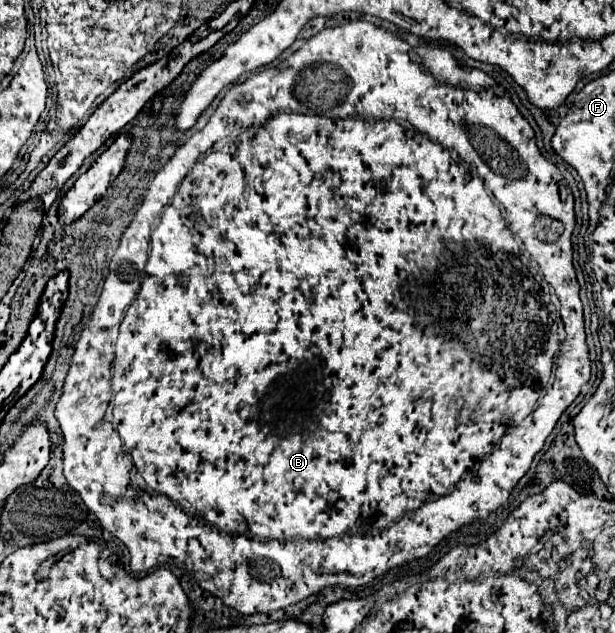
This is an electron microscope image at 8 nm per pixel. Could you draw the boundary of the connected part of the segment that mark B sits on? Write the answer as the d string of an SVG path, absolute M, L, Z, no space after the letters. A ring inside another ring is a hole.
M360 19L360 21L352 21L352 23L348 23L348 25L342 25L342 27L332 27L332 29L324 29L324 31L320 31L320 33L318 33L318 35L314 35L314 37L312 37L312 39L308 39L308 41L306 41L306 43L304 43L304 47L302 47L302 49L298 49L298 51L296 51L296 53L294 53L294 55L292 55L292 57L288 57L288 59L286 59L286 61L282 61L282 63L280 63L280 65L278 65L278 67L272 67L272 69L264 69L264 71L260 71L260 73L256 73L256 75L252 75L252 77L248 77L248 79L246 79L246 81L242 81L242 83L236 83L236 85L232 85L232 87L230 87L230 89L228 89L228 91L226 91L226 95L224 95L224 97L222 97L222 101L220 101L220 105L218 105L218 107L216 107L216 111L214 111L214 113L212 113L212 117L210 117L210 119L208 119L208 123L206 123L206 125L204 125L204 129L200 129L200 131L198 131L198 133L194 133L194 135L192 135L192 137L190 137L190 139L188 139L188 141L186 141L186 143L182 143L182 145L180 145L180 147L178 147L178 151L176 151L176 153L174 153L174 157L172 157L172 159L170 159L170 161L168 161L168 165L166 165L166 167L164 167L164 169L162 169L162 171L158 171L158 175L156 175L156 177L154 177L154 181L152 181L152 183L150 183L150 189L148 189L148 195L146 195L146 199L144 199L144 203L142 203L142 205L140 205L140 209L138 209L138 211L136 211L136 215L134 215L134 219L132 219L132 223L130 223L130 225L128 225L128 229L126 229L126 231L124 231L124 235L122 235L122 239L120 239L120 247L118 247L118 249L116 249L116 253L114 253L114 257L112 257L112 261L110 261L110 267L108 267L108 269L110 269L110 273L108 273L108 277L106 277L106 281L104 281L104 289L102 289L102 293L100 293L100 299L98 299L98 303L96 303L96 307L94 307L94 311L98 311L98 327L92 327L92 326L90 326L90 324L89 324L89 322L88 322L88 324L87 324L87 325L86 325L86 326L85 326L85 327L84 327L84 329L83 329L83 330L82 330L82 331L81 331L81 335L80 335L80 341L78 341L78 343L76 343L76 344L75 344L75 350L74 350L74 354L73 354L73 355L72 355L72 358L71 358L71 361L70 361L70 369L68 369L68 375L66 375L66 381L64 381L64 387L62 387L62 395L60 395L60 399L58 399L58 403L56 403L56 419L58 419L58 423L60 423L60 429L62 429L62 433L64 433L64 477L66 477L66 479L68 479L68 483L70 483L70 487L74 487L74 489L76 489L76 491L78 491L78 493L80 493L80 497L82 497L82 499L84 499L84 503L86 503L86 507L88 507L88 509L90 509L90 511L92 511L92 513L96 513L96 517L98 517L98 521L100 521L100 523L102 523L102 527L104 527L104 529L108 529L108 531L110 531L110 533L112 533L112 535L116 535L116 537L118 537L118 539L120 539L120 541L122 541L122 543L124 543L124 545L126 545L126 547L128 547L128 551L130 551L130 555L132 555L132 559L130 559L130 567L132 567L132 571L134 571L134 573L144 573L144 571L150 571L150 569L152 569L152 567L156 567L156 565L158 565L158 563L160 563L160 561L162 561L162 557L164 557L164 559L180 559L180 561L184 561L184 565L186 565L186 567L188 567L188 571L190 571L190 577L194 577L194 579L196 579L196 581L198 581L198 585L200 585L200 587L202 587L202 589L206 589L206 591L210 591L210 593L212 593L212 595L216 595L216 597L220 597L220 599L222 599L222 601L224 601L224 605L228 605L228 607L234 607L234 609L236 609L236 611L240 611L240 613L244 613L244 615L252 615L252 613L272 613L272 611L278 611L278 609L284 609L284 607L288 607L288 605L294 605L294 603L298 603L298 601L302 601L302 599L308 599L308 597L310 597L310 595L316 595L316 593L318 593L318 591L322 591L322 589L324 589L324 587L332 587L332 585L344 585L344 587L358 587L358 585L366 585L366 583L370 583L370 581L372 581L372 579L376 579L376 577L380 577L380 575L384 575L384 573L388 573L388 571L390 571L390 569L394 569L394 567L402 567L402 565L406 565L406 563L410 563L410 561L414 561L414 559L420 559L420 557L426 557L426 555L428 555L428 553L430 553L430 551L432 551L432 549L434 549L434 547L436 547L436 545L438 545L438 543L440 543L440 541L442 541L442 539L444 539L444 537L448 537L448 535L450 535L450 533L454 533L454 531L458 531L458 529L462 529L462 527L466 527L466 525L474 525L474 523L478 523L478 521L484 521L484 519L488 519L488 515L490 515L490 513L492 513L492 511L496 511L496 509L498 509L498 507L502 507L502 505L504 505L504 503L506 503L506 501L508 501L508 497L510 497L510 493L512 493L512 489L514 489L514 487L516 487L516 483L518 483L518 481L520 481L520 479L522 479L522 477L524 477L524 475L526 475L526 473L528 473L528 469L530 469L530 465L532 465L532 459L534 459L534 455L536 455L536 453L538 453L538 451L540 451L540 449L542 449L542 447L544 447L544 441L546 441L546 437L548 437L548 435L550 435L550 433L552 433L552 429L554 429L554 425L556 425L556 421L558 421L558 419L560 419L560 415L562 415L562 413L564 413L564 411L566 411L566 407L568 407L568 405L570 405L570 403L572 403L572 401L574 401L574 399L576 399L576 397L578 397L578 393L580 393L580 392L581 392L581 389L582 389L582 387L584 387L584 385L586 385L586 383L588 383L588 381L589 381L589 379L590 379L590 377L591 377L591 362L590 362L590 359L588 359L588 347L587 347L587 344L586 344L586 333L585 333L585 328L584 328L584 317L582 317L582 303L580 303L580 285L578 285L578 279L576 279L576 271L574 271L574 265L572 265L572 231L574 231L574 225L576 225L576 213L574 213L574 197L572 197L572 191L570 191L570 187L568 187L568 183L566 183L566 179L564 179L564 177L560 177L560 173L558 173L558 167L556 167L556 165L552 165L552 163L550 163L550 161L546 161L546 159L544 159L544 157L542 157L542 155L540 155L540 149L538 149L538 145L536 145L536 137L534 137L534 129L532 129L532 127L530 127L530 123L528 123L528 121L526 121L526 119L524 119L524 117L522 117L522 113L520 113L520 111L518 111L518 109L516 109L516 105L514 105L514 103L512 103L512 99L510 99L510 95L508 95L508 93L506 93L506 89L504 89L504 87L502 87L502 85L498 85L498 83L496 83L496 81L494 81L494 79L492 79L492 77L490 77L490 75L486 75L486 73L484 73L484 71L480 71L480 69L470 69L470 67L464 67L464 65L460 65L460 63L458 63L458 61L456 61L456 59L454 59L454 57L452 57L452 55L450 55L450 53L448 53L448 51L446 51L446 49L428 49L428 47L418 47L418 53L416 53L416 51L414 51L414 47L410 47L410 45L408 45L408 43L406 43L406 41L402 41L402 39L398 39L398 37L396 37L396 35L392 35L392 33L388 33L388 31L384 31L384 29L382 29L382 27L378 27L378 25L374 25L374 23L370 23L370 21L364 21L364 19ZM392 117L394 117L394 119L396 119L396 121L398 121L398 119L404 119L404 121L408 121L408 123L410 123L410 125L414 125L414 127L416 127L416 129L414 129L414 127L402 127L402 125L400 125L400 123L396 123L396 121L392 121ZM240 127L244 127L244 129L246 129L246 127L248 127L248 129L246 129L246 131L236 131L236 133L234 133L234 135L230 135L230 139L226 139L226 141L224 141L224 143L220 143L220 145L218 145L218 147L214 147L214 143L218 143L218 141L220 141L220 139L224 139L224 137L228 137L228 133L232 133L232 131L234 131L234 129L240 129ZM444 147L450 147L450 149L454 149L454 151L456 151L456 153L458 153L458 155L460 155L460 159L458 159L458 157L454 157L454 155L452 155L452 153L450 153L450 151L448 151L448 149L444 149ZM484 261L490 261L490 267L484 267ZM563 321L564 321L564 324L563 324L563 325L564 325L564 327L566 327L566 339L564 339L564 341L562 341L562 345L560 345L560 339L558 339L558 323L559 323L559 322L562 322L562 323L563 323ZM554 359L556 359L556 379L554 379L554 383L552 383L552 387L550 387L550 389L548 389L548 393L546 393L546 395L544 395L544 397L542 397L542 389L546 389L546 387L548 387L548 385L550 385L550 375L552 375L552 367L554 367ZM112 361L114 361L114 375L112 375L112 391L114 391L114 423L110 423L110 424L111 424L111 425L110 425L110 431L94 431L94 427L96 427L96 425L98 425L98 423L102 423L102 421L104 421L104 413L106 413L106 407L108 407L108 403L110 403L110 397L112 397L112 396L113 396L113 392L112 392L112 391L110 391L110 369L112 369ZM122 443L124 443L124 449L130 449L130 457L132 457L132 461L134 461L134 465L136 465L136 469L138 469L138 473L140 473L140 475L142 475L142 477L144 477L144 481L146 481L146 483L148 483L148 487L152 487L152 489L154 489L154 491L156 491L156 493L160 493L160 495L156 495L156 497L150 497L150 495L146 495L146 493L142 493L142 491L138 491L138 489L136 489L136 487L130 487L130 491L126 491L126 485L128 485L128 483L130 483L130 471L134 471L134 465L132 465L132 463L130 463L130 457L128 457L128 455L126 455L126 453L124 453L124 449L122 449Z

